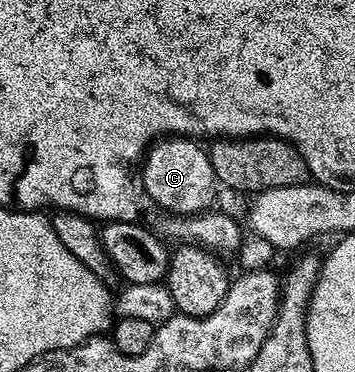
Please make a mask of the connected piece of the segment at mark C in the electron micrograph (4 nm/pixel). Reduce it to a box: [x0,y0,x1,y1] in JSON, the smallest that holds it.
[142,135,218,216]

